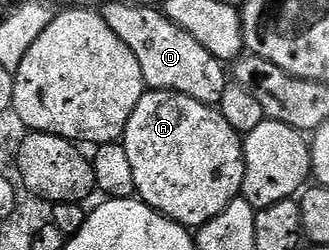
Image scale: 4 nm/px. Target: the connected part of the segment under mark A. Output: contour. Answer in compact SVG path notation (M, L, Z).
M146 90L127 121L119 146L125 150L127 165L131 167L130 184L136 198L186 229L199 228L221 215L223 209L227 209L229 202L238 194L243 166L242 144L225 124L225 120L208 103L188 99L186 95L177 95L174 91Z

